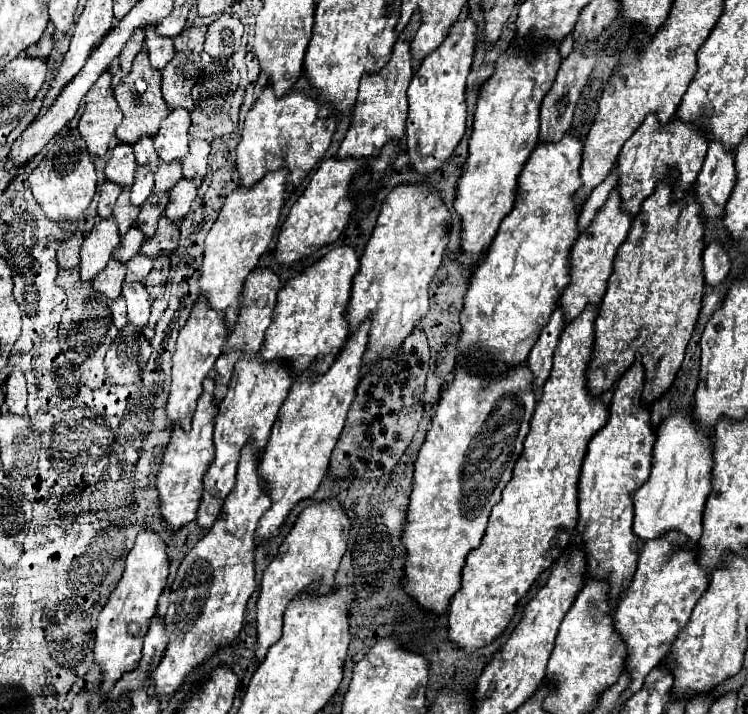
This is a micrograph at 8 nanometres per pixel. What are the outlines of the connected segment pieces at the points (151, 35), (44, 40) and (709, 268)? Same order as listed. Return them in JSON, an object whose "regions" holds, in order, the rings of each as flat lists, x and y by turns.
{"regions":[[[149,26,145,30,145,44,149,48,151,64,157,70,163,70,165,64,173,58,173,40,169,36,161,36,155,32,155,26]],[[45,32,39,42,35,42,29,50,25,50,25,54,33,56,33,58,43,58,45,60,51,54,51,48,53,48,53,36,49,32]],[[717,242,709,244,703,252,703,278,705,278,705,286,713,288,717,284,721,284,731,270,731,262,729,256,725,252,725,248]]]}

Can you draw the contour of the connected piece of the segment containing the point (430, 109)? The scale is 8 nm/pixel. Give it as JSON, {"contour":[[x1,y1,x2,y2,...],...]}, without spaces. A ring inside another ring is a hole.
{"contour":[[463,14,461,20,451,26,445,42,421,62,407,90,409,118,405,132,405,150,415,172,423,176,431,176,435,170,439,170,443,162,451,158,465,134,465,80,473,62,475,34,475,22,469,18,469,14]]}

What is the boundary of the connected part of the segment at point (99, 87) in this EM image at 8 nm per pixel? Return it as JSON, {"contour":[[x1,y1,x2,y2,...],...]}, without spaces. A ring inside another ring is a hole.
{"contour":[[109,70,91,86,85,100,87,106,77,128,87,142,89,154,93,158,99,158,109,150,109,140,121,122,121,110,113,96]]}

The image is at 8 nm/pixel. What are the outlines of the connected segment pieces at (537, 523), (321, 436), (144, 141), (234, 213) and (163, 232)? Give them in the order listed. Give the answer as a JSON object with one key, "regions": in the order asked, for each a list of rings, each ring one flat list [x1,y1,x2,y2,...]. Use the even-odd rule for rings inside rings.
{"regions":[[[587,306,575,320,571,320,557,344,555,358,553,358,553,370,549,380,545,382,541,390,539,404,535,408,531,430,525,438,523,454,519,456,513,478,503,490,503,498,497,506,493,506,489,516,489,526,485,530,485,536,481,540,481,546,471,550,465,566,463,566,463,586,453,596,451,608,449,608,449,640,465,650,467,654,473,654,475,650,491,644,495,638,499,638,511,618,515,616,515,608,519,600,529,592,531,584,539,578,543,570,547,570,559,554,565,550,569,540,575,534,577,526,577,486,579,486,579,474,581,474,581,462,585,458,589,440,605,426,609,412,601,398,591,398,587,386,585,386,585,370,591,360,593,352,593,322,597,316,595,306]],[[363,322,349,336,345,348,339,352,337,360,325,374,317,376,313,372,305,372,303,376,293,380,289,396,279,410,279,416,273,424,271,438,259,462,259,478,263,480,263,488,271,498,271,508,259,520,255,532,257,536,255,544,259,540,269,540,277,536,289,512,295,508,295,504,311,498,317,492,329,468,329,458,343,430,349,406,355,398,363,354,367,350,367,340,369,340,367,338,369,326,371,322]],[[151,136,139,138,139,142,137,142,133,148,135,148,135,158,137,158,137,164,139,164,139,166,143,166,143,164,153,164,153,162,157,162,157,158,159,158,159,156,155,154]],[[275,170,267,172,265,178,259,180,253,188,239,186,237,190,233,190,227,196,219,218,215,220,211,232,205,238,199,294,205,296,207,304,213,310,221,310,225,314,227,334,231,334,231,328,235,326,239,316,239,296,243,292,245,278,257,266,261,254,267,250,275,234,287,190,285,184,287,184,285,170]],[[163,216,163,218,159,218,157,232,143,242,141,250,149,258,157,258,157,256,163,256,163,254,169,256,171,252,175,252,177,242,179,242,177,222,171,222,167,216]]]}

